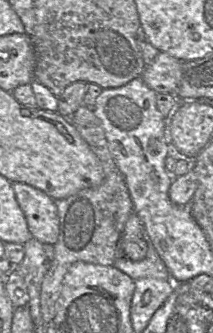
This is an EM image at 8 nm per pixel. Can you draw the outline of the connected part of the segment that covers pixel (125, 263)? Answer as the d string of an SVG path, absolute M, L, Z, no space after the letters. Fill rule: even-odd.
M145 231L143 233L143 238L148 244L147 254L144 259L133 261L125 255L117 256L112 266L126 273L133 280L139 278L157 278L162 280L171 279L169 270L157 253L153 243L147 237Z

